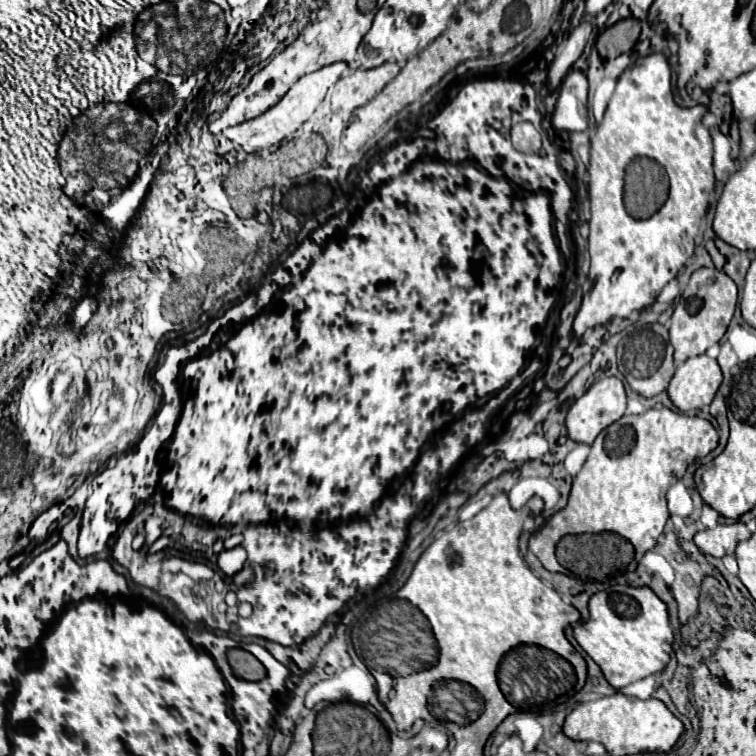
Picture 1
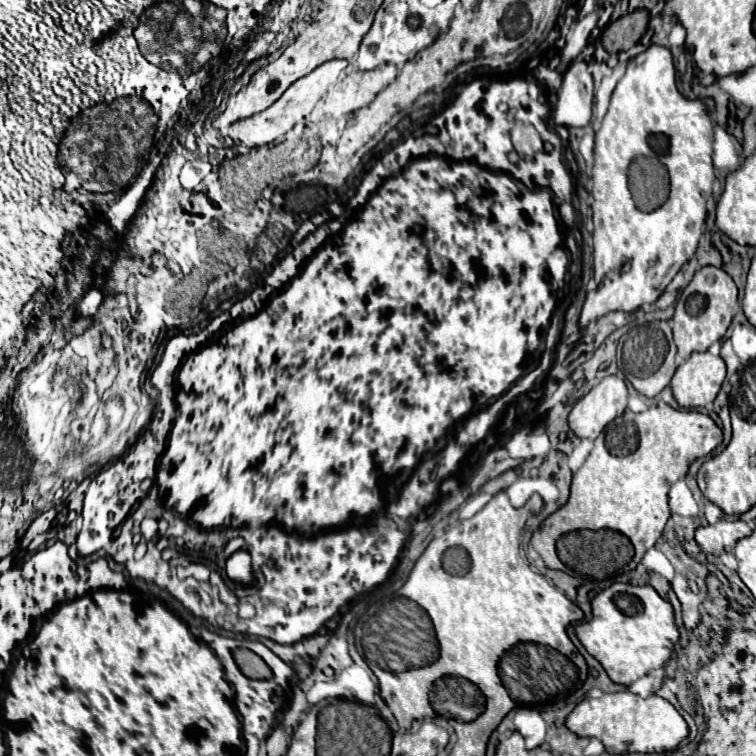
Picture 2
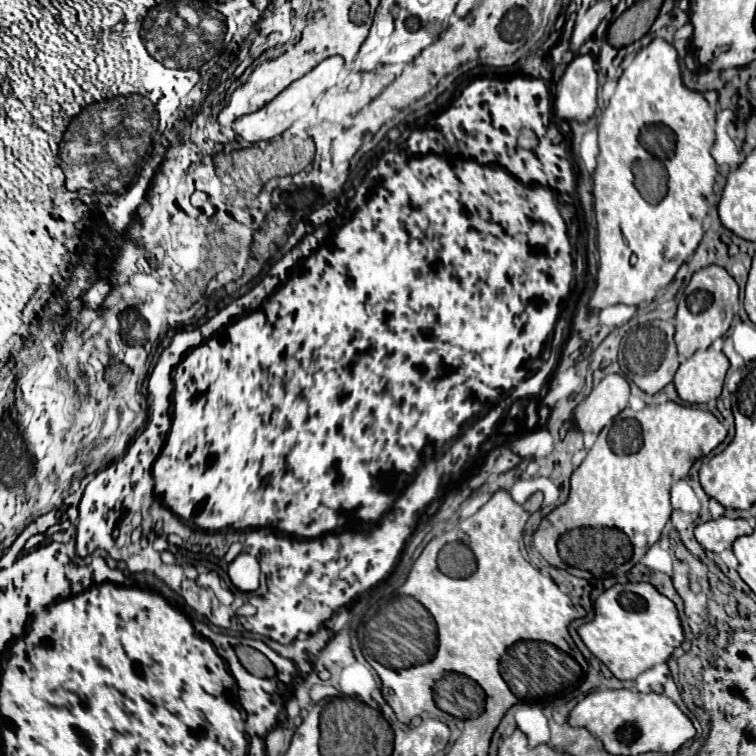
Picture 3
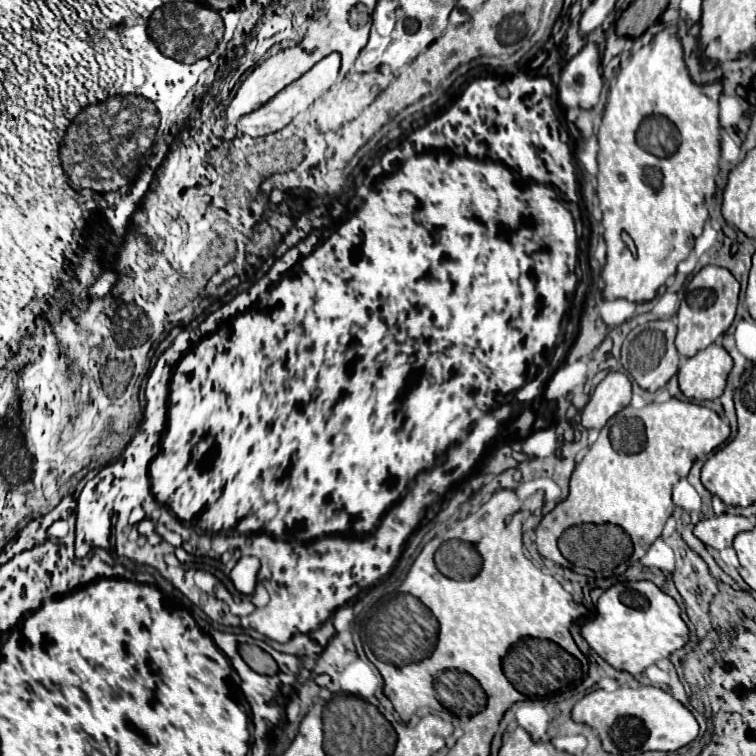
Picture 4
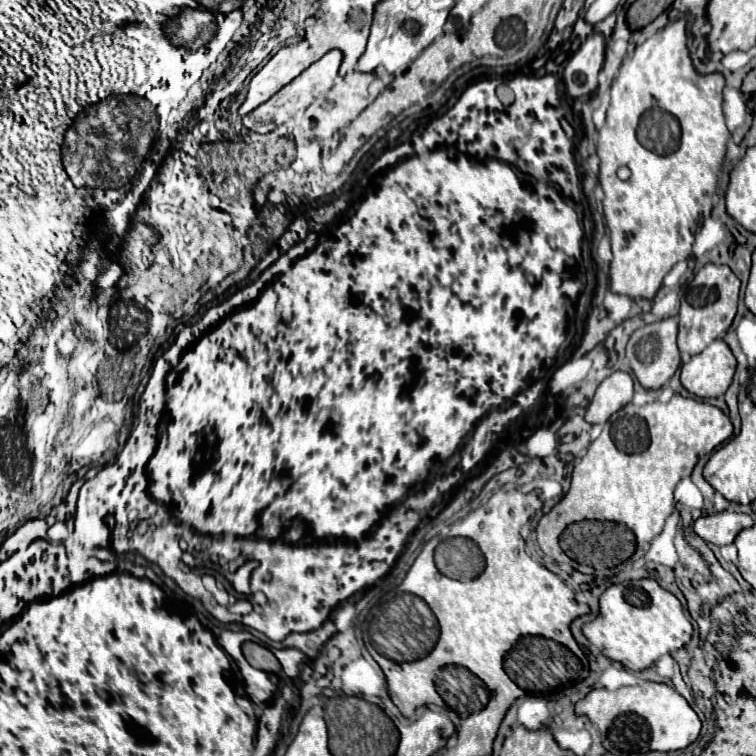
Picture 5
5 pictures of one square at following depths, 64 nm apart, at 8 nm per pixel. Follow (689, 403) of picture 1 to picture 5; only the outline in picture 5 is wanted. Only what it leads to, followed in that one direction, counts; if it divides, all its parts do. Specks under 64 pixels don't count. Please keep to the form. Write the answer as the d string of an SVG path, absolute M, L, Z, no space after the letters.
M718 338L704 352L682 364L680 380L684 388L702 398L716 398L728 390L736 370L736 358L730 346Z

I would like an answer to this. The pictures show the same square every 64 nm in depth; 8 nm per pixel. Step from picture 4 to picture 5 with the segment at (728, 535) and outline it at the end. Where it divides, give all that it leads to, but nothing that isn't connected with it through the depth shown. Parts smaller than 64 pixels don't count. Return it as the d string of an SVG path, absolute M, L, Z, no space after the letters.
M716 512L716 514L708 514L708 516L700 516L694 522L694 532L704 538L710 544L716 546L726 546L732 544L736 534L744 528L750 528L754 524L750 514L742 514L742 512Z

